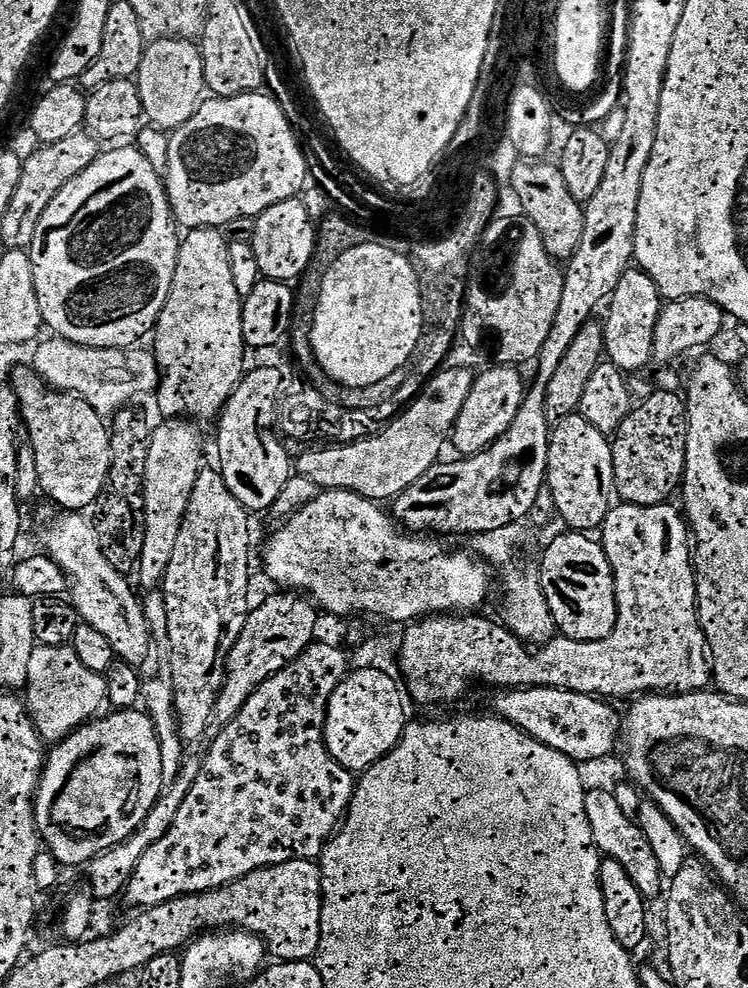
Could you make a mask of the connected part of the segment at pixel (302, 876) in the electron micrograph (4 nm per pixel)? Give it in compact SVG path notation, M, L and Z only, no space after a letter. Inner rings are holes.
M293 858L283 864L272 864L268 868L259 868L250 873L244 884L250 884L250 896L244 898L245 932L260 937L269 949L276 948L277 957L289 960L313 959L312 955L320 948L320 939L326 933L324 919L324 878L319 863L308 858ZM254 892L254 896L252 896ZM270 920L272 924L262 924Z

